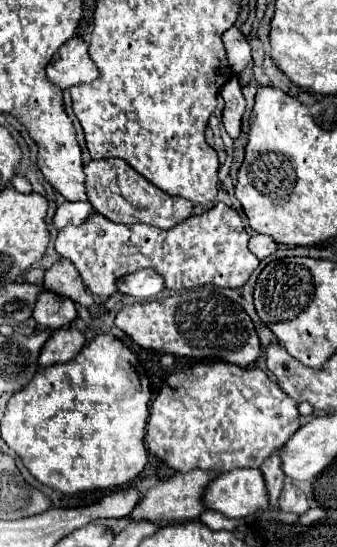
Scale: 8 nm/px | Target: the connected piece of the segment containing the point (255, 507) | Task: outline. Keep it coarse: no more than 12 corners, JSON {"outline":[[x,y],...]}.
{"outline":[[260,470],[220,474],[208,510],[248,518],[270,508]]}

